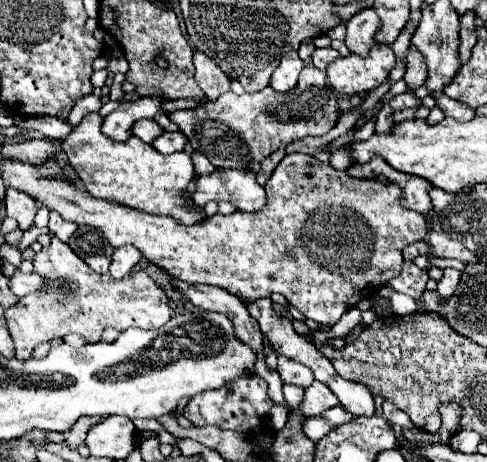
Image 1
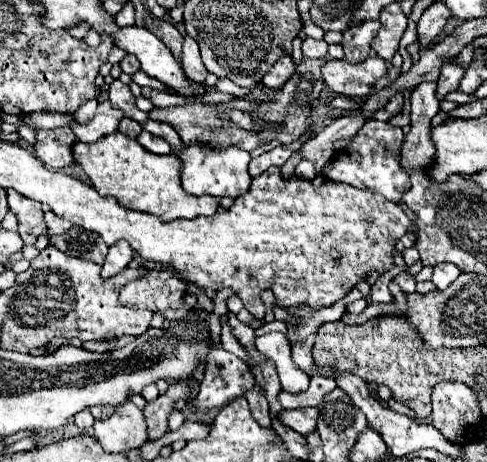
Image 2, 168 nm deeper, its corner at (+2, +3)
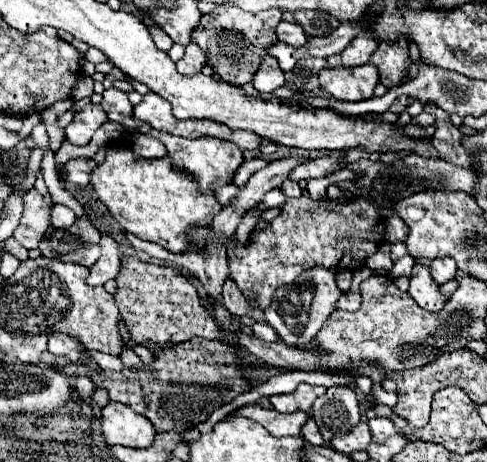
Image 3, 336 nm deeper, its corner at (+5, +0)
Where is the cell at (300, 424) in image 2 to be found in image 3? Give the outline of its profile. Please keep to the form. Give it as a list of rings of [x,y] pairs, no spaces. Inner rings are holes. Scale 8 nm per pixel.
[[[247,405],[237,411],[237,415],[249,417],[261,423],[271,435],[287,437],[287,435],[301,435],[301,427],[307,423],[307,413],[289,413],[281,415],[273,409],[261,409],[259,405]]]

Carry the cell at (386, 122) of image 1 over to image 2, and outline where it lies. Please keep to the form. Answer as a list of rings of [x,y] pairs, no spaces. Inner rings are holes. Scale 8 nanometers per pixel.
[[[374,118],[366,120],[360,132],[352,138],[352,142],[332,156],[330,168],[324,170],[324,178],[334,182],[344,182],[354,188],[366,188],[374,194],[384,196],[386,200],[400,202],[402,194],[410,188],[410,180],[406,178],[406,170],[400,166],[400,146],[402,146],[402,128],[390,126],[388,122],[378,122]]]

